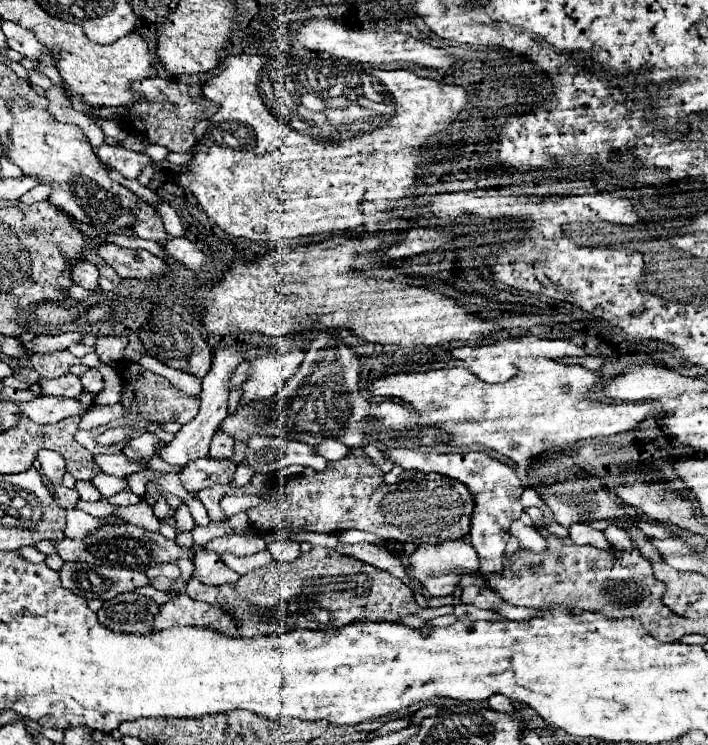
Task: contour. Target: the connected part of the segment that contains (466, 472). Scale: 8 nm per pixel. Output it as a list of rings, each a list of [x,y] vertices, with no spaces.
[[[390,443],[386,445],[380,445],[382,451],[386,453],[388,459],[392,459],[392,463],[400,465],[402,469],[418,469],[422,473],[440,473],[440,475],[446,475],[450,479],[456,479],[460,483],[464,483],[468,487],[468,491],[472,493],[474,497],[474,511],[472,511],[472,527],[470,527],[470,543],[474,545],[476,553],[478,553],[478,559],[480,559],[480,573],[486,575],[486,573],[502,573],[502,559],[504,559],[504,547],[506,547],[506,541],[510,539],[508,535],[508,529],[510,529],[510,523],[520,519],[522,515],[522,505],[520,505],[520,495],[524,491],[520,479],[516,477],[516,471],[492,457],[488,457],[486,453],[426,453],[426,451],[436,451],[436,449],[422,449],[422,447],[400,447],[400,445],[392,445],[388,447]]]

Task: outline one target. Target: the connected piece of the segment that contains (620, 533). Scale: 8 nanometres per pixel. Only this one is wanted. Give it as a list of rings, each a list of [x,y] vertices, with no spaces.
[[[611,525],[608,529],[604,530],[604,536],[607,541],[615,548],[622,551],[634,549],[635,546],[627,533],[615,525]]]

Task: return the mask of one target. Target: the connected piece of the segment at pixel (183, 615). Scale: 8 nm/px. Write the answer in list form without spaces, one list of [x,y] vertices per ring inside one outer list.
[[[180,595],[168,603],[164,603],[152,623],[152,633],[174,627],[174,625],[192,625],[192,627],[206,627],[218,631],[222,635],[232,637],[236,633],[236,623],[228,613],[216,609],[212,605],[196,603],[188,595]]]

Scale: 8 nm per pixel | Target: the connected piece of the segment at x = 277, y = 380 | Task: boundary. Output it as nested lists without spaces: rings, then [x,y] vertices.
[[[290,351],[286,355],[266,355],[250,363],[250,375],[242,383],[240,403],[260,403],[278,393],[278,389],[296,373],[306,351]]]

